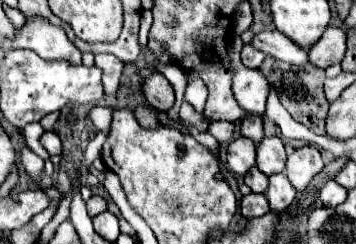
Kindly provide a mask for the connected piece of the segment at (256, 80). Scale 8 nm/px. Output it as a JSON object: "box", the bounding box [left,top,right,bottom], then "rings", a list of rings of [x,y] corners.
{"box":[229,36,269,118],"rings":[[[233,36],[231,46],[229,46],[229,58],[231,58],[231,66],[235,70],[233,94],[245,112],[257,114],[263,118],[267,96],[269,96],[269,82],[259,70],[251,70],[251,68],[243,66],[243,62],[239,58],[241,48],[243,48],[241,38]]]}

